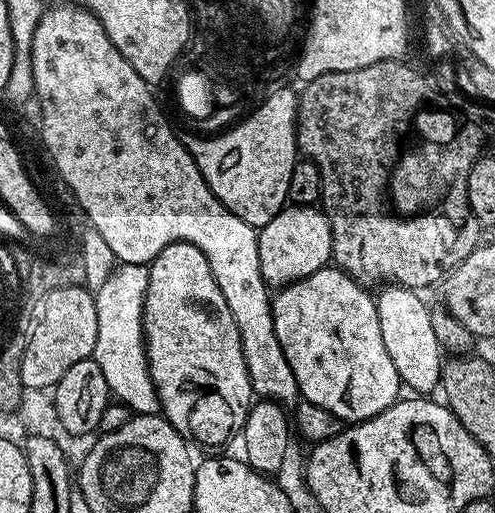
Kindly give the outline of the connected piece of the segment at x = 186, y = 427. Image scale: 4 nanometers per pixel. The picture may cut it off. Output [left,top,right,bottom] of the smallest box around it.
[142,241,255,445]

